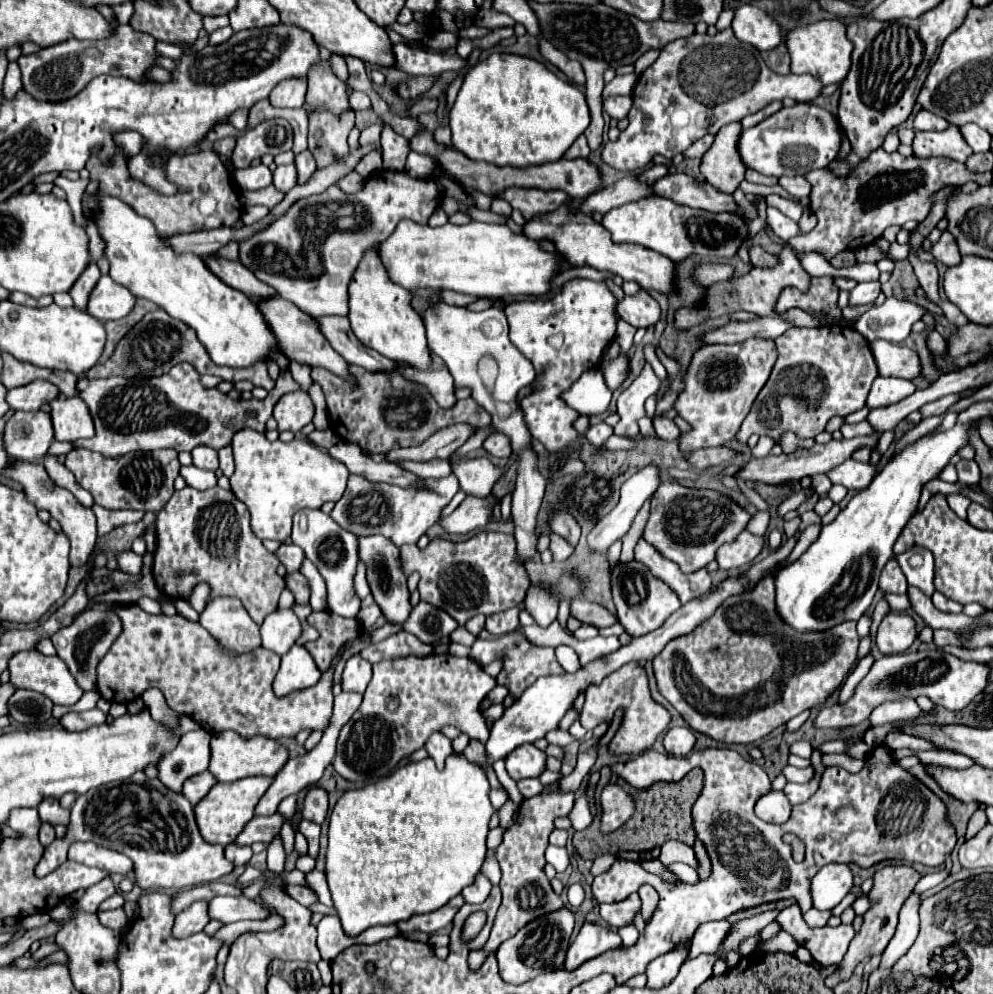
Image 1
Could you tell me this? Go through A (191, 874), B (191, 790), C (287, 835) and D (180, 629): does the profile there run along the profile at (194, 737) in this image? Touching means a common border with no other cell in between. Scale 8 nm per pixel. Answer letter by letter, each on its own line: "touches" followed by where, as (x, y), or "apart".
A: touches (167, 786)
B: touches (189, 777)
C: apart
D: touches (205, 730)

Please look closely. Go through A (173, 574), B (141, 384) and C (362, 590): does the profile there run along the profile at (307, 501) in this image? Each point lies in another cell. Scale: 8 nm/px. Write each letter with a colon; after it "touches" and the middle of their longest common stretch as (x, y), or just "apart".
A: touches (249, 514)
B: touches (245, 428)
C: apart

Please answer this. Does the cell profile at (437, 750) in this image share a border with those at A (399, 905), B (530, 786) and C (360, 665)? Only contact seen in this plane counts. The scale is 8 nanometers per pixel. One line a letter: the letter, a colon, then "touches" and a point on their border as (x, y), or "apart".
A: touches (444, 761)
B: apart
C: apart

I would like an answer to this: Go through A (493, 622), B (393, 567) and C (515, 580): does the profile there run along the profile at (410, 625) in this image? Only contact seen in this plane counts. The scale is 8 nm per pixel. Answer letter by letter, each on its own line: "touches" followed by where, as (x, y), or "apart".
A: apart
B: touches (407, 616)
C: touches (442, 610)

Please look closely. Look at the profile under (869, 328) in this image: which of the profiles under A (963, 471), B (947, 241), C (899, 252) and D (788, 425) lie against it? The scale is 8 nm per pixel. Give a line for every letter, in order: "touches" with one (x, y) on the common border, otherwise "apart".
A: apart
B: apart
C: apart
D: touches (861, 334)

